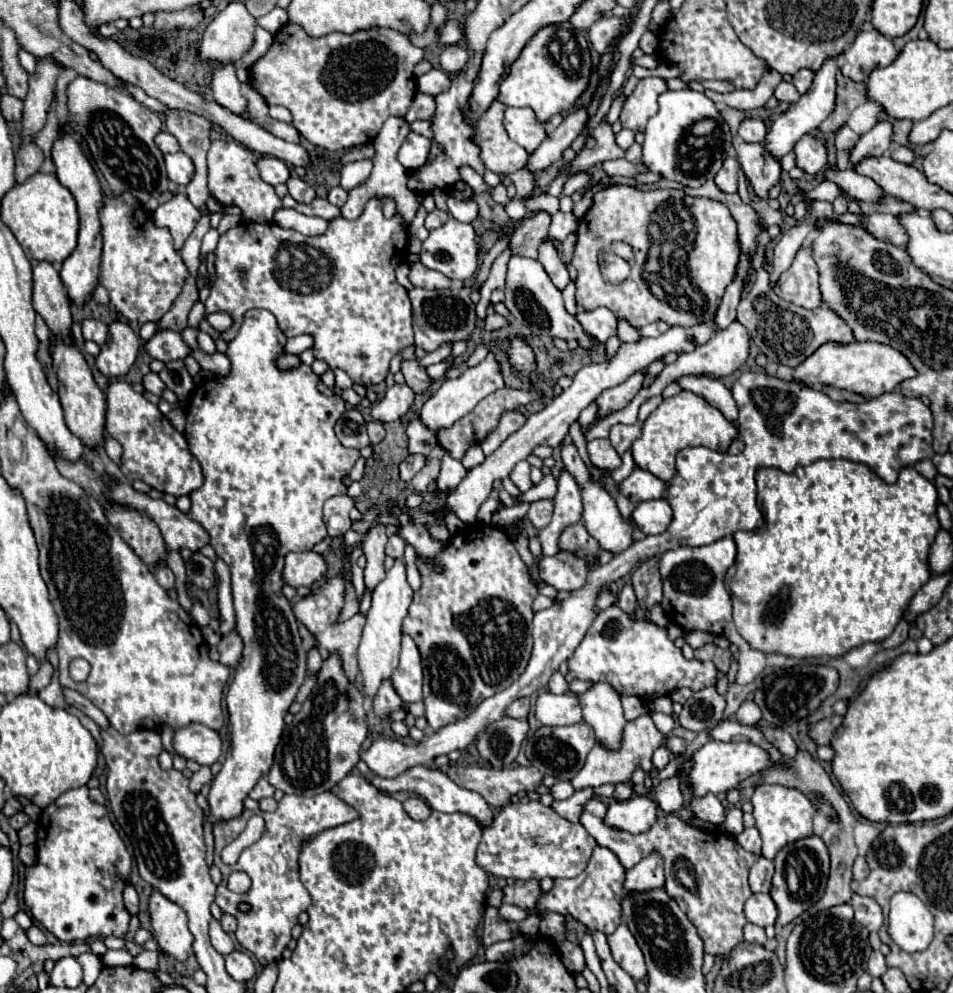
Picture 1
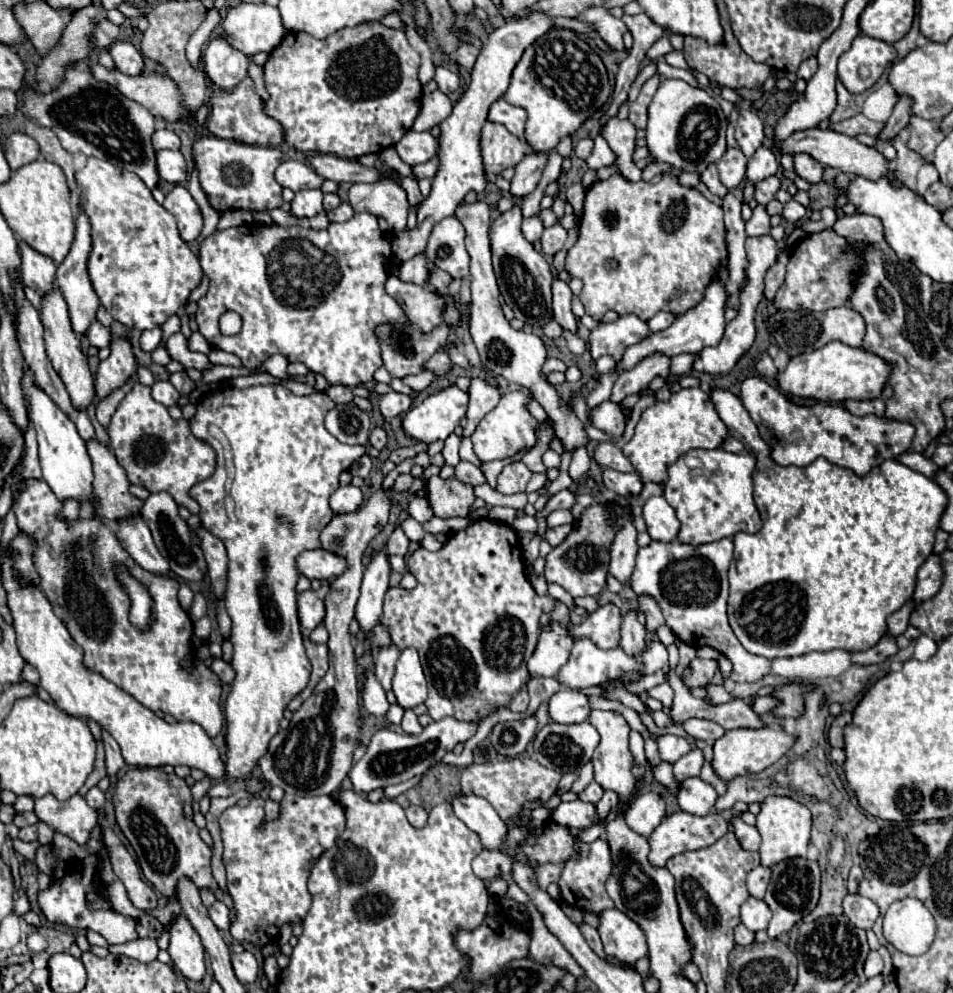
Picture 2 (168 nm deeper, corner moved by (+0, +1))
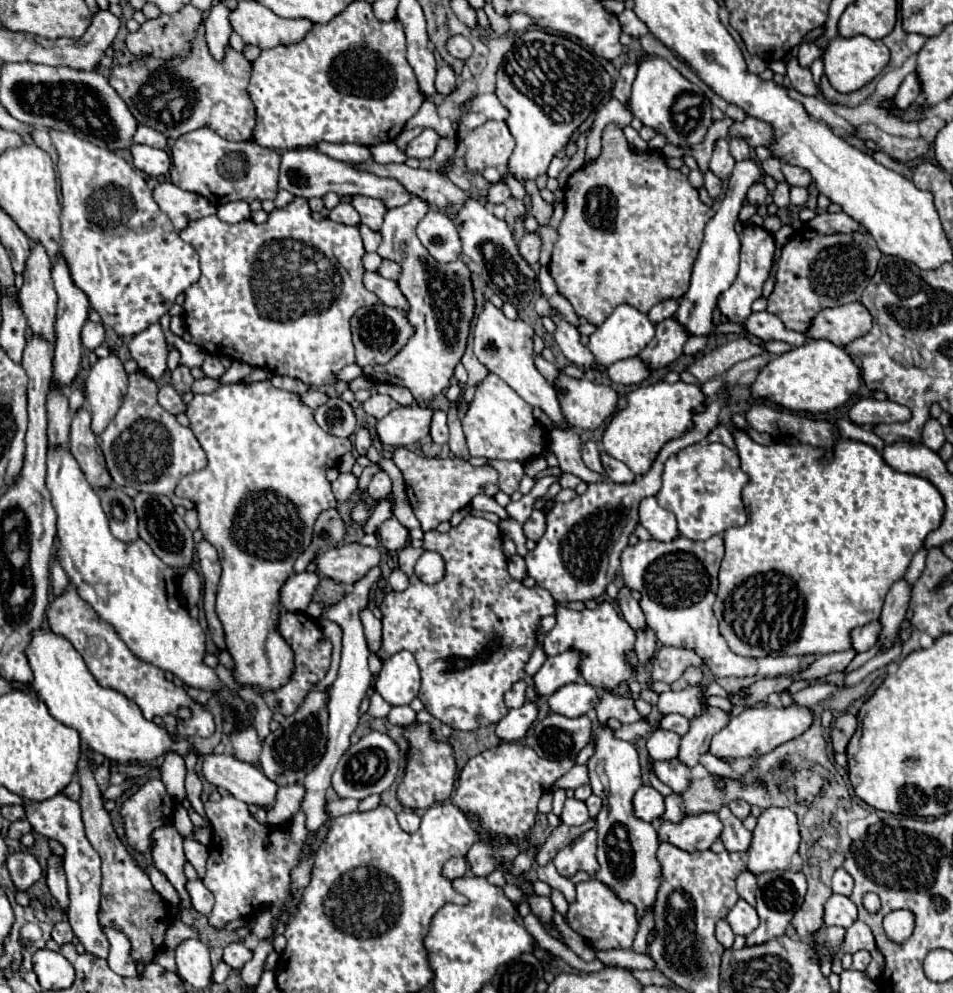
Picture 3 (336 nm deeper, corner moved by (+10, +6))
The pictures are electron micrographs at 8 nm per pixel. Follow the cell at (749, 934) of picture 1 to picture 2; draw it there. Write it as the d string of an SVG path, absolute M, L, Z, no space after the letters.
M737 925L737 929L735 929L735 943L737 945L751 945L753 941L755 941L755 933L747 931L747 927L743 927L743 925Z

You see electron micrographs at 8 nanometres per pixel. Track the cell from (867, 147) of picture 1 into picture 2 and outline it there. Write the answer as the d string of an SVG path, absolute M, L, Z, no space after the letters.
M903 95L897 101L897 105L893 109L893 115L889 117L889 121L887 121L887 125L885 125L883 133L881 133L881 139L895 137L909 123L909 119L911 119L911 105L913 105L913 99L907 97L907 95Z

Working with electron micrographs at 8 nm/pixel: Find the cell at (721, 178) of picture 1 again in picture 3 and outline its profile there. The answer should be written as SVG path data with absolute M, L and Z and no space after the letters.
M717 140L717 142L715 142L715 148L713 148L713 158L711 158L709 170L711 170L717 178L725 180L725 178L731 176L733 166L735 166L735 158L729 154L729 144L727 144L727 140Z

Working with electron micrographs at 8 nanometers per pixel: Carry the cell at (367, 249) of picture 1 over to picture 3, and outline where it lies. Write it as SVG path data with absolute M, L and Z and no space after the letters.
M295 198L285 208L275 208L269 214L269 220L265 224L255 224L253 220L227 224L227 222L221 222L217 216L205 216L205 218L189 222L189 226L181 232L181 238L197 250L199 260L201 260L201 278L193 286L189 286L189 290L185 292L185 304L183 304L183 308L185 308L183 318L185 318L185 324L187 324L187 330L193 336L193 344L201 346L209 354L229 356L233 360L247 362L255 368L267 368L267 370L271 370L271 374L283 374L283 376L289 376L289 378L297 378L305 384L309 384L309 386L325 386L325 384L337 382L339 370L343 366L355 362L355 350L353 350L353 342L351 342L349 320L359 308L379 304L379 298L373 292L365 290L365 286L363 286L365 268L363 268L361 258L365 254L365 248L363 248L363 240L361 240L361 234L359 234L359 226L345 226L345 224L333 222L329 218L315 220L311 216L307 200Z

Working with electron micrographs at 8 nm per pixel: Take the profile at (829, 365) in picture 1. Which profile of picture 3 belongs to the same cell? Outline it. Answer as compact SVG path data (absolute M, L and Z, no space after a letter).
M809 340L781 356L775 356L751 386L755 398L769 398L789 410L827 412L845 404L861 386L861 368L845 352L845 348L829 340Z

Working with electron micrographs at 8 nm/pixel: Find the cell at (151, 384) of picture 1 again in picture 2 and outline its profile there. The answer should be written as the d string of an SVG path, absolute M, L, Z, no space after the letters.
M155 381L155 385L151 387L153 389L153 399L163 403L165 407L171 407L171 405L177 405L179 401L179 393L177 389L169 383L169 381Z

